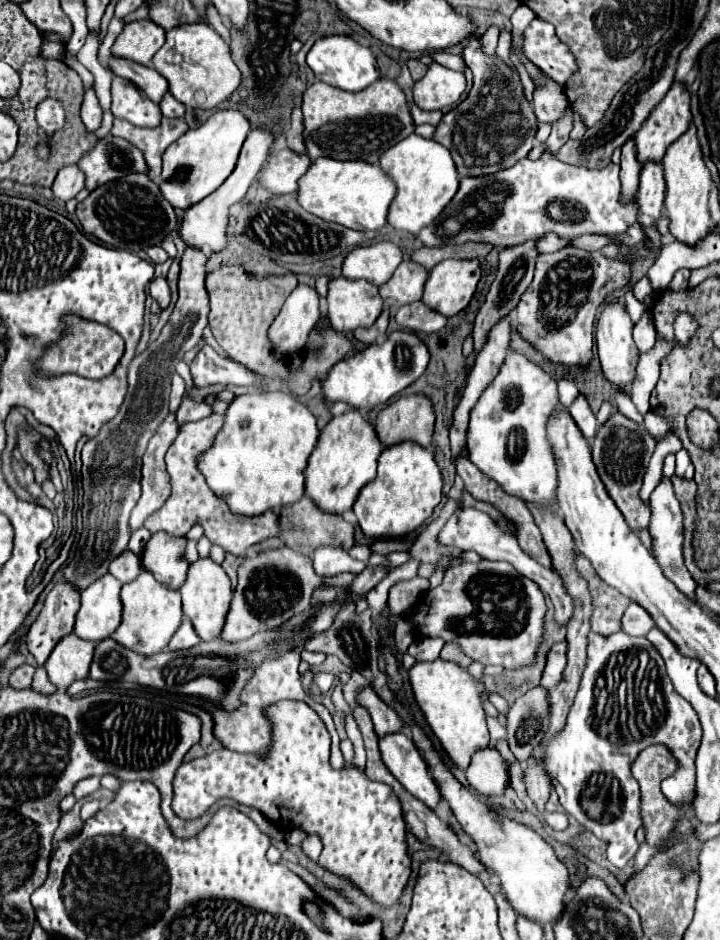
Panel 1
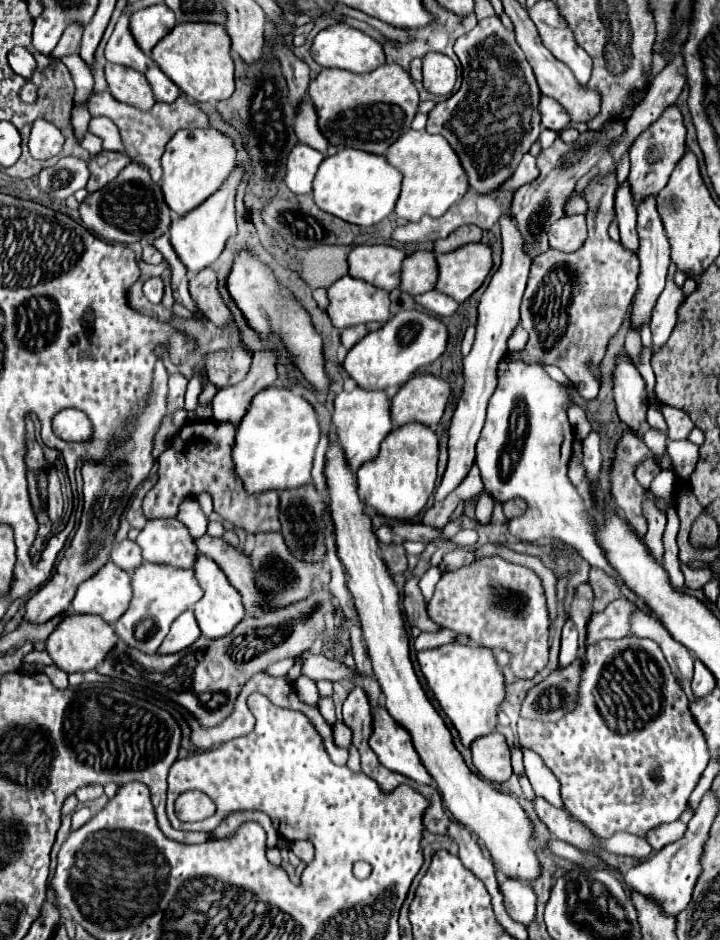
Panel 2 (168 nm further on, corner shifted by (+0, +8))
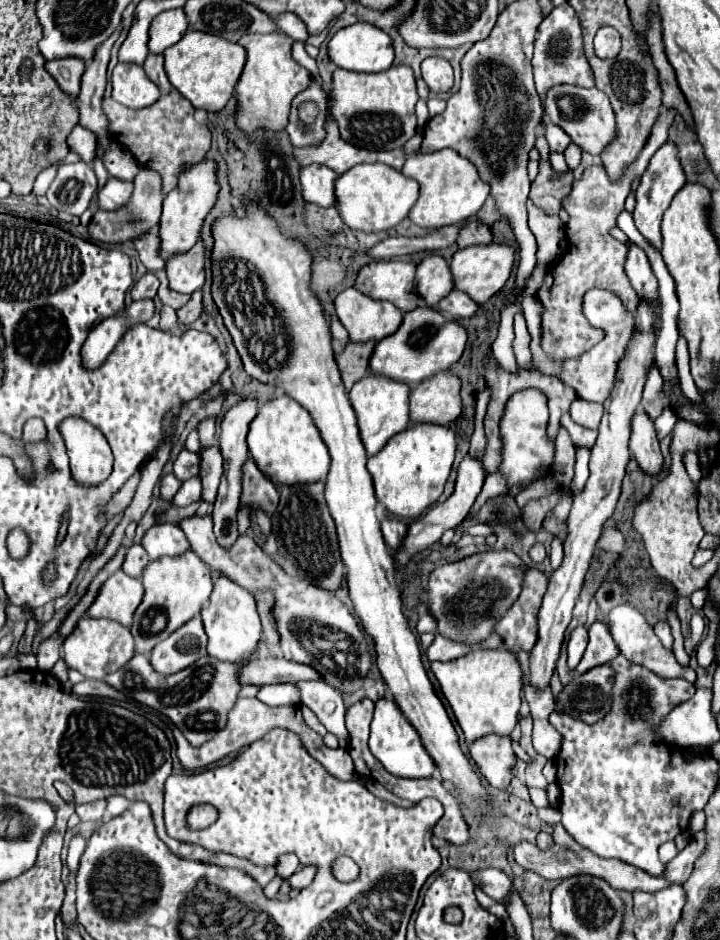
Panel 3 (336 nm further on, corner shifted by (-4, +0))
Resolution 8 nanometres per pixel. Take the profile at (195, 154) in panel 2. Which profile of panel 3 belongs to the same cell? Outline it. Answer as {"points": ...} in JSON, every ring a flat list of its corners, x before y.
{"points":[[202,160,188,172,180,174,178,186,164,198,164,210,160,218,160,256,164,260,168,260,168,256,188,252,198,242,202,222,210,212,210,208,214,206,216,194,218,194,218,182,212,160]]}

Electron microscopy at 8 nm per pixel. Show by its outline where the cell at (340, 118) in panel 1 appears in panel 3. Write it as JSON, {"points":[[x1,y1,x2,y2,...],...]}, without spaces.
{"points":[[390,66,380,74,360,74,338,68,332,84,332,116,346,142,368,150,402,148,416,132,416,78,410,66]]}

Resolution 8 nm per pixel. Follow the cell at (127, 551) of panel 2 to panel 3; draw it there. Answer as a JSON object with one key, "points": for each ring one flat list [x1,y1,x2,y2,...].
{"points":[[132,544,126,552,126,558,124,558,124,564,122,564,122,570,128,574,128,576,134,576,138,578,142,574,142,570,148,566,148,554,146,550,140,546,140,544]]}

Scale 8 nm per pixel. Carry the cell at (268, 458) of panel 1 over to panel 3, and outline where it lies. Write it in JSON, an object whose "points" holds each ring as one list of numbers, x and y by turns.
{"points":[[278,396,258,410,258,416,250,424,248,450,258,468,280,484,318,482,330,468,330,454,320,430,316,428,310,412,290,396]]}

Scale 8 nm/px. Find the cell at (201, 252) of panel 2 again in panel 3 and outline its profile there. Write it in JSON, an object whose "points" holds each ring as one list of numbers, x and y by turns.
{"points":[[202,240,186,254,172,256,166,262,170,288,180,294,192,294,204,286,204,244]]}

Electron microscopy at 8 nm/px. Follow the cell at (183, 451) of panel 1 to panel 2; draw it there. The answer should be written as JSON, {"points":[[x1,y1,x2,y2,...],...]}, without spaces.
{"points":[[190,420,190,424,184,424,172,444,158,456,158,482,144,498,144,516,148,520,176,518,186,498,196,498,206,492,212,496,214,512,234,524,236,530,244,530,246,534,280,532,278,492,248,496,232,472,230,448,234,434,234,424,214,424,214,420]]}

